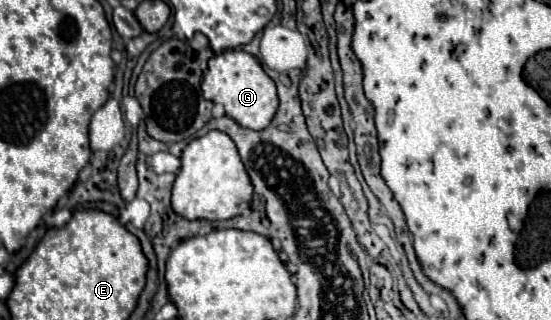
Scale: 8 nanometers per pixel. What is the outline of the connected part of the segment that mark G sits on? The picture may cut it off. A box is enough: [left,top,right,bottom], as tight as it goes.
[201,49,279,131]

